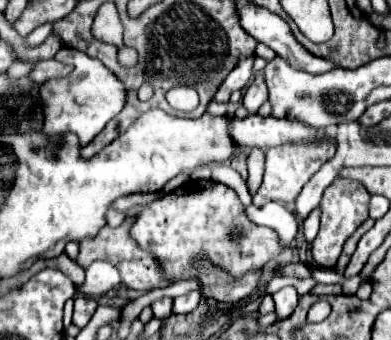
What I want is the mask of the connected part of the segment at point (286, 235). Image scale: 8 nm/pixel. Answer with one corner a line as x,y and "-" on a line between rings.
269,202
263,208
255,208
253,204
247,208
247,216
251,222
261,224
261,226
269,226
277,232
277,236
281,236
279,240
283,244
291,244
295,234
297,234
297,220
295,214
285,208
281,202

